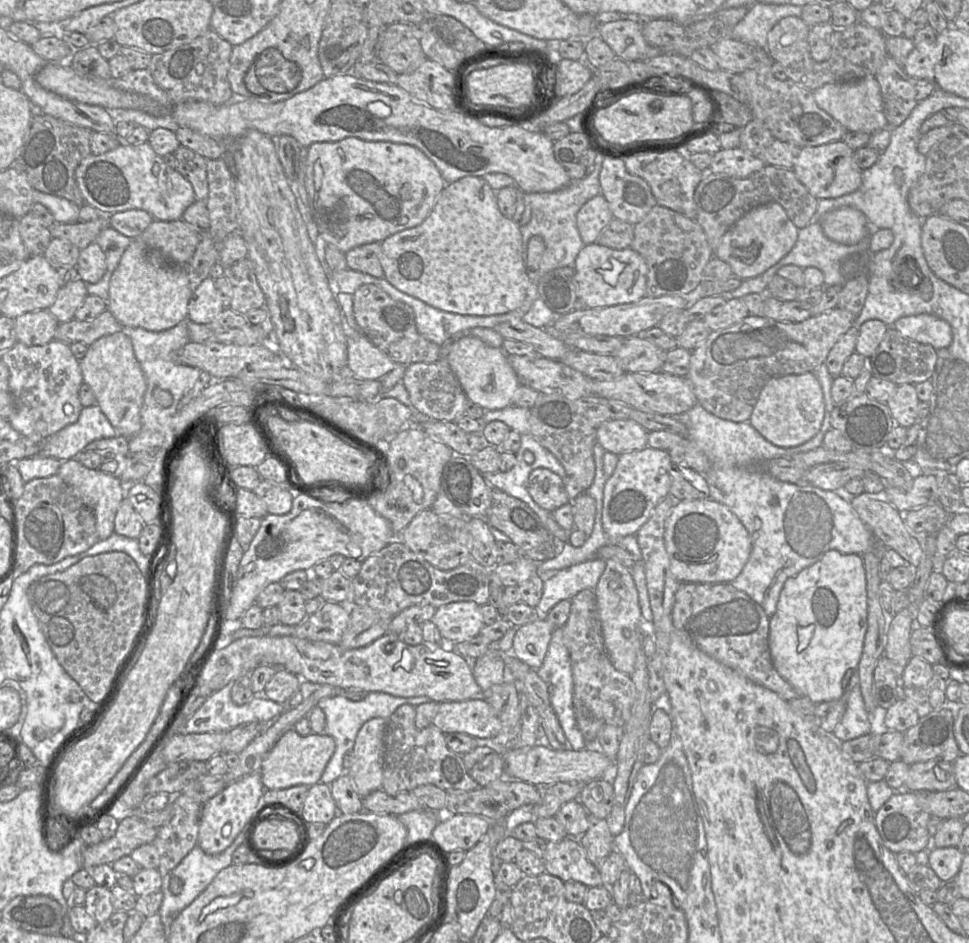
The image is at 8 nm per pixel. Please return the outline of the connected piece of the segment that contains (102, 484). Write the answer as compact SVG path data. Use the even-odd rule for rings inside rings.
M77 459L62 461L57 474L75 492L75 495L92 510L95 516L98 539L105 540L109 538L111 534L114 533L114 519L117 510L125 498L125 484L112 474L106 474L99 469L89 469L85 467Z

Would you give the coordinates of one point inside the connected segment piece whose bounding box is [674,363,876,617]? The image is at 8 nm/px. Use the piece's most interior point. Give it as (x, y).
(791, 527)

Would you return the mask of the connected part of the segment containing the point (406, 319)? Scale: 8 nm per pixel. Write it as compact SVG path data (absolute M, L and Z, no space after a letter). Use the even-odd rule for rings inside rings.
M374 284L360 286L353 297L353 311L358 329L396 365L434 363L440 359L440 346L418 332L415 314L409 305L391 298Z

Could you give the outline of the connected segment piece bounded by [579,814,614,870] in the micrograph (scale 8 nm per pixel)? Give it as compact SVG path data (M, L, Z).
M589 814L590 826L579 838L589 861L600 868L606 857L614 850L614 836L610 833L605 819L597 819Z

